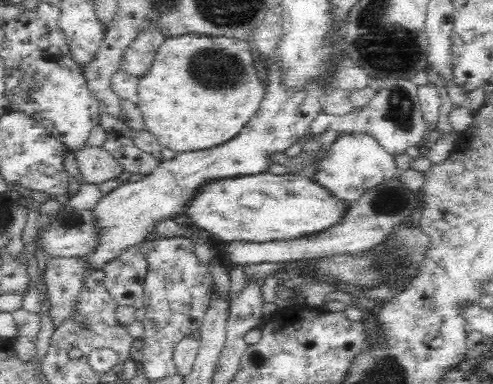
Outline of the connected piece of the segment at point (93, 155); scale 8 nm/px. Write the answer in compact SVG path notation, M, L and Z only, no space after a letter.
M84 146L77 150L76 166L84 177L84 182L89 184L104 183L109 179L118 178L124 172L124 168L110 156L110 153L100 147Z

